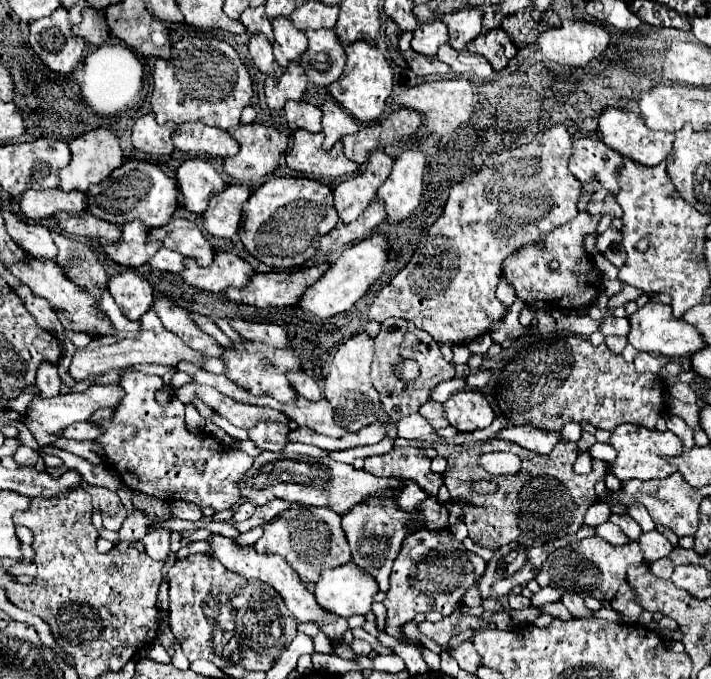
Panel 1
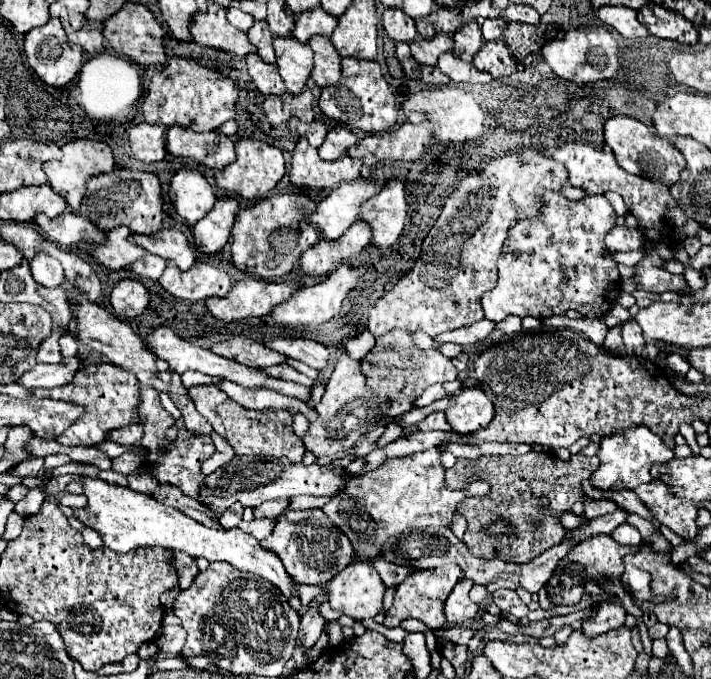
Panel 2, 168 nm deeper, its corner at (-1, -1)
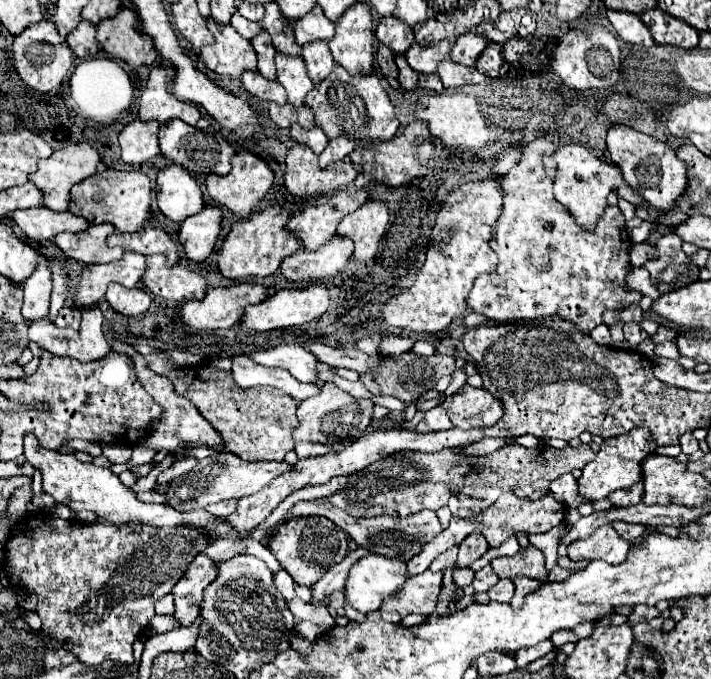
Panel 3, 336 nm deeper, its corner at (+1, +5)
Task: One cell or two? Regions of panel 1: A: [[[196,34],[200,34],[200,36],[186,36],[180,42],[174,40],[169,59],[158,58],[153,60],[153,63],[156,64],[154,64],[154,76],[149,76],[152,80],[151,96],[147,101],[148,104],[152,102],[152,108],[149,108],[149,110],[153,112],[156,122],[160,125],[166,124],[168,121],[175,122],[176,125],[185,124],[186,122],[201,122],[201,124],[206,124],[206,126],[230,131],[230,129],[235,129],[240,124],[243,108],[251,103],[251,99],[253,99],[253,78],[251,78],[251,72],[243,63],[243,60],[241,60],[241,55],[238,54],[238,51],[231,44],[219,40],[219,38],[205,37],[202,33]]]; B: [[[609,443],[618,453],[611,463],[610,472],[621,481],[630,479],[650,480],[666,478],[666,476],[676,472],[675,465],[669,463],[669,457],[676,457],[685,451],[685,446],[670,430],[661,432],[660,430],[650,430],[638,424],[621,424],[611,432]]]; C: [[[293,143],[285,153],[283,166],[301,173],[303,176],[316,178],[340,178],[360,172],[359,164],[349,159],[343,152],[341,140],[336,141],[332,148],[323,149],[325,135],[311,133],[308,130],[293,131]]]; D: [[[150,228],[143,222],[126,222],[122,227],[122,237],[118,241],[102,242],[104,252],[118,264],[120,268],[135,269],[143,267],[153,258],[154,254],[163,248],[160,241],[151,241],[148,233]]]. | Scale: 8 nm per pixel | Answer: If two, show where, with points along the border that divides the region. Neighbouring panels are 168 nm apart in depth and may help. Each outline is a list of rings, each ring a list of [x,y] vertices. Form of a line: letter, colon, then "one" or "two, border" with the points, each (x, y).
A: one
B: one
C: one
D: one

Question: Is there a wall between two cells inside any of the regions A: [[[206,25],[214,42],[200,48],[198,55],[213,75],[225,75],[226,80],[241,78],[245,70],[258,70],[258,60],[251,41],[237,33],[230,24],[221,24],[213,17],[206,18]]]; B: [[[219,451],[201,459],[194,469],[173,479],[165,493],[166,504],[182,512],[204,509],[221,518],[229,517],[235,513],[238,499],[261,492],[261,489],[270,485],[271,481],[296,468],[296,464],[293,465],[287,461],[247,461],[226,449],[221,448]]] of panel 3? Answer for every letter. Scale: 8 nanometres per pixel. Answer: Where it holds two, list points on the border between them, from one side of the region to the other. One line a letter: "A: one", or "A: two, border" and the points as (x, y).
A: one
B: two, border (236, 500), (233, 497), (225, 498), (219, 502), (208, 504), (203, 508)

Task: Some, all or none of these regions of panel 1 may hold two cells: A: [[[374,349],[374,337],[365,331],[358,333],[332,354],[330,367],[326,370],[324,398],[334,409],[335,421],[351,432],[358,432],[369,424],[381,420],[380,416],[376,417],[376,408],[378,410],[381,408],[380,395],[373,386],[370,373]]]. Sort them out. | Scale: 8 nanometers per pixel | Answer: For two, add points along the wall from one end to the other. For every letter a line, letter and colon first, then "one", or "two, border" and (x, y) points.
A: one

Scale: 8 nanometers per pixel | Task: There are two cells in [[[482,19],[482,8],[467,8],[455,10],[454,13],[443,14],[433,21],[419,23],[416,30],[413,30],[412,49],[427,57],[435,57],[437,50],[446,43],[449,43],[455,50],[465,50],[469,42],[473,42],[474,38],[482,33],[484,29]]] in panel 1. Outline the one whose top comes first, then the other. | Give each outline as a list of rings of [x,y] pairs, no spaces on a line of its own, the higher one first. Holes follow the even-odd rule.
[[[482,8],[455,10],[440,16],[449,33],[449,44],[455,50],[465,50],[484,29]]]
[[[441,17],[419,23],[413,30],[412,49],[427,57],[435,57],[442,45],[449,43],[448,28]]]

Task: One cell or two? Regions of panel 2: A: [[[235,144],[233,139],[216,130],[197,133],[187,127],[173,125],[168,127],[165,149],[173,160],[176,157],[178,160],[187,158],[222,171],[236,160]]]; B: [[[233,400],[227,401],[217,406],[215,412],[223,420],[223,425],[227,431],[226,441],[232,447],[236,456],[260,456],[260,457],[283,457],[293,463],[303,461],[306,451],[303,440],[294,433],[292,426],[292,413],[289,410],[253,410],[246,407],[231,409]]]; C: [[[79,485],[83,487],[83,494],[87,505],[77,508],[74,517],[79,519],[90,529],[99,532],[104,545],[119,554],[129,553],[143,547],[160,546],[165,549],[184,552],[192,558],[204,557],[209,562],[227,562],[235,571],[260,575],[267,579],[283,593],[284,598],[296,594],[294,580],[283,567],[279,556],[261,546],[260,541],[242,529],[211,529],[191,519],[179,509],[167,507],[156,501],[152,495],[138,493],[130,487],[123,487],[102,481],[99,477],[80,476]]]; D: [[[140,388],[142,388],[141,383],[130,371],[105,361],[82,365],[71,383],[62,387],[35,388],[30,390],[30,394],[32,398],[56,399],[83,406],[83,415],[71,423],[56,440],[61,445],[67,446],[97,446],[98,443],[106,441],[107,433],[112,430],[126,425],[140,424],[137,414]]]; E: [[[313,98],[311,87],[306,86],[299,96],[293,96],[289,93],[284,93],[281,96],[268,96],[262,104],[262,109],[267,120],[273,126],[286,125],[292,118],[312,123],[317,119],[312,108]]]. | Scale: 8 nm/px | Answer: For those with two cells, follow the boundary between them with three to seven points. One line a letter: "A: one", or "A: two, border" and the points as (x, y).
A: one
B: one
C: one
D: one
E: one

